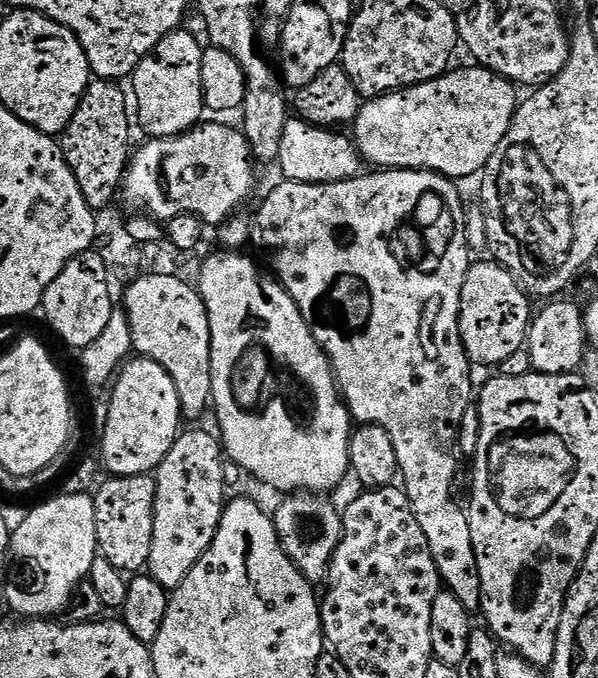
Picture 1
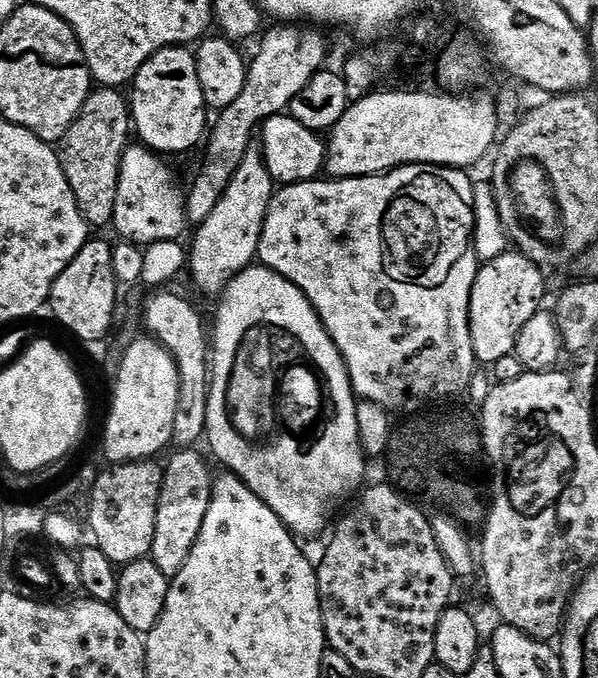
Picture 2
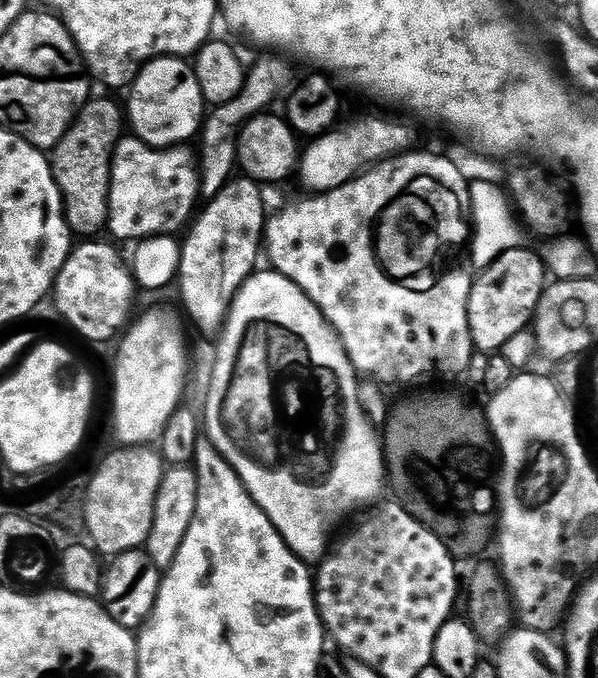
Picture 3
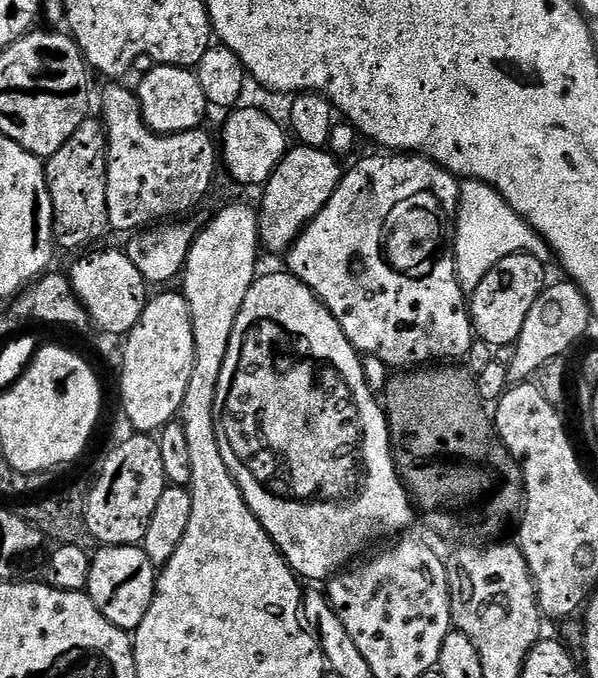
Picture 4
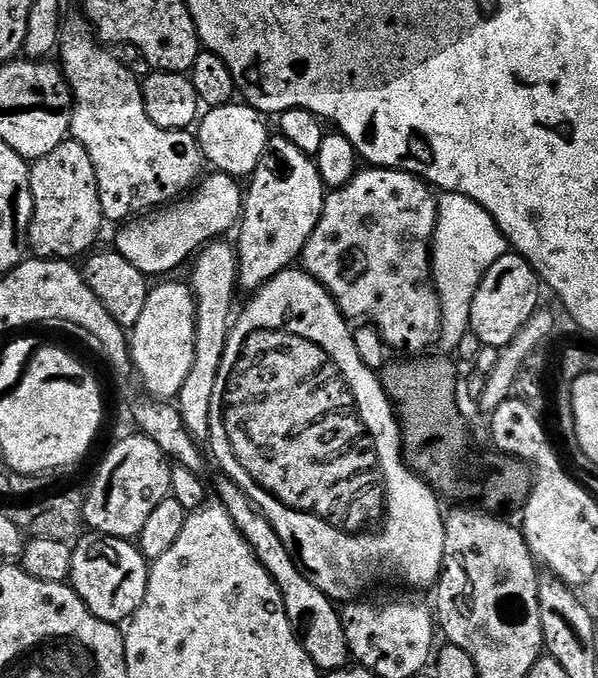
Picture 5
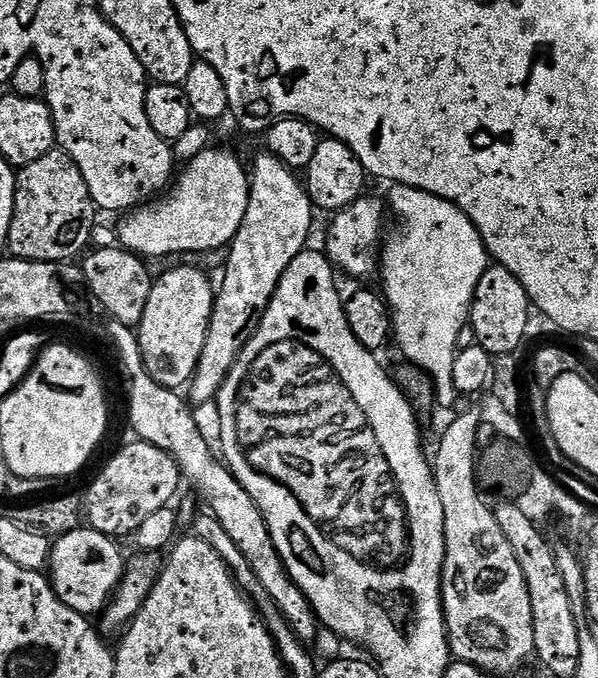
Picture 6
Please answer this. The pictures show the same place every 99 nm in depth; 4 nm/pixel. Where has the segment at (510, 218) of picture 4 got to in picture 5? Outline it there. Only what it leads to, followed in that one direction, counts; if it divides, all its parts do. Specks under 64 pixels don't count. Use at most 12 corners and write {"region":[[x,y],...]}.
{"region":[[438,200],[430,279],[456,350],[508,239],[478,202]]}

